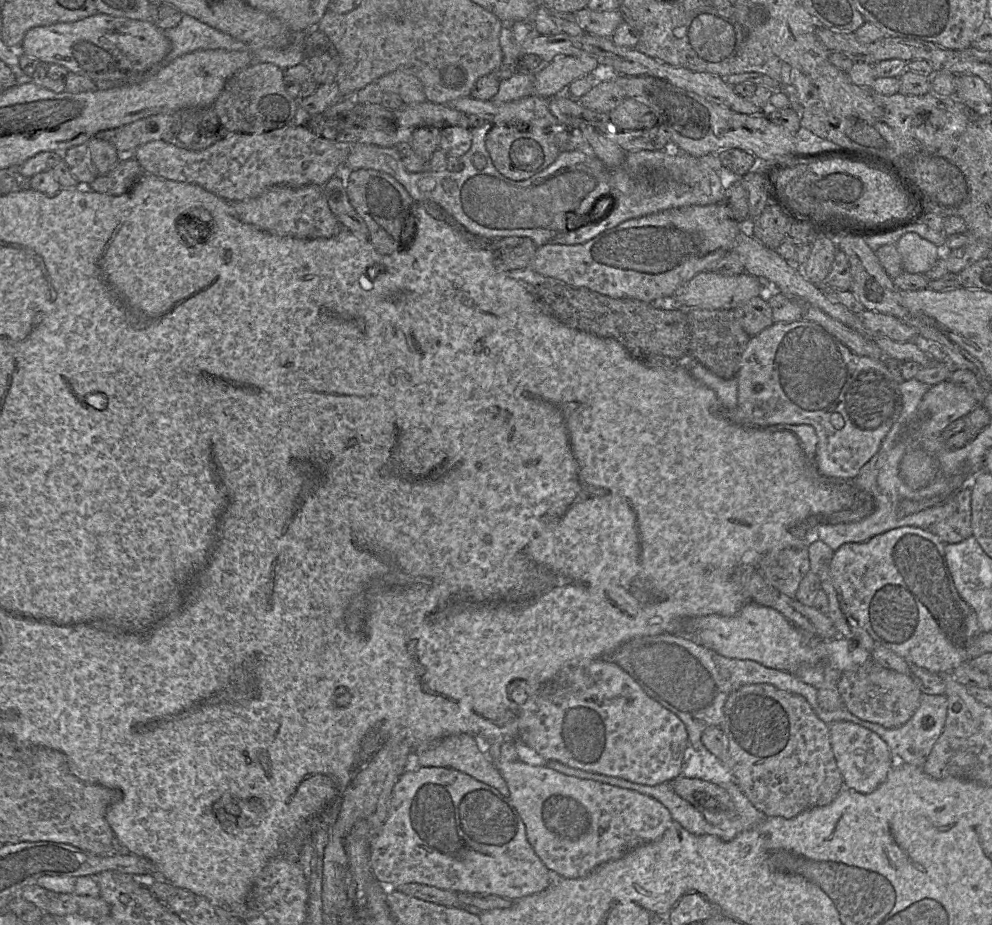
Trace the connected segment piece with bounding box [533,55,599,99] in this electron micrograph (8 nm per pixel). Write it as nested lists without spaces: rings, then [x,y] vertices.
[[[557,55],[549,65],[534,76],[534,94],[550,99],[558,94],[566,94],[569,85],[593,72],[599,65],[590,55]]]

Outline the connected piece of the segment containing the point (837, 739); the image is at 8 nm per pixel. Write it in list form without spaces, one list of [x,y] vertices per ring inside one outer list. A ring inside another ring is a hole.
[[[849,721],[829,724],[830,744],[841,773],[844,787],[860,793],[871,793],[882,784],[893,766],[893,757],[887,744],[874,732]]]

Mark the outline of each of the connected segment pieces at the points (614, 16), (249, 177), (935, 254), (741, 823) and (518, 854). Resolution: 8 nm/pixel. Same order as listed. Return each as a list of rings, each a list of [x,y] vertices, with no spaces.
[[[585,7],[574,13],[578,24],[586,34],[611,37],[624,21],[620,10],[597,12]]]
[[[291,123],[264,133],[229,132],[223,139],[199,151],[179,148],[163,140],[151,141],[138,147],[133,157],[146,174],[197,184],[228,202],[235,202],[257,197],[274,186],[301,187],[311,184],[323,186],[344,166],[352,145],[332,142],[318,136],[307,124]]]
[[[906,233],[896,243],[902,267],[910,274],[925,274],[943,256],[943,249],[917,233]]]
[[[730,784],[725,788],[725,790],[728,792],[732,802],[734,803],[735,816],[730,822],[717,825],[717,827],[735,828],[737,834],[739,834],[742,831],[755,827],[765,818],[769,817],[765,816],[762,811],[753,806],[737,784]]]
[[[410,766],[395,783],[389,801],[387,819],[371,842],[370,866],[375,879],[384,886],[418,883],[458,893],[491,894],[512,900],[544,891],[551,885],[556,875],[547,869],[529,844],[525,825],[508,796],[502,795],[495,788],[457,770],[422,766]]]

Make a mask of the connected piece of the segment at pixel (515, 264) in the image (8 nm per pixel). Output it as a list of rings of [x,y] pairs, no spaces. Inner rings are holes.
[[[528,237],[497,238],[490,244],[494,264],[505,272],[528,267],[537,249],[536,244]]]

